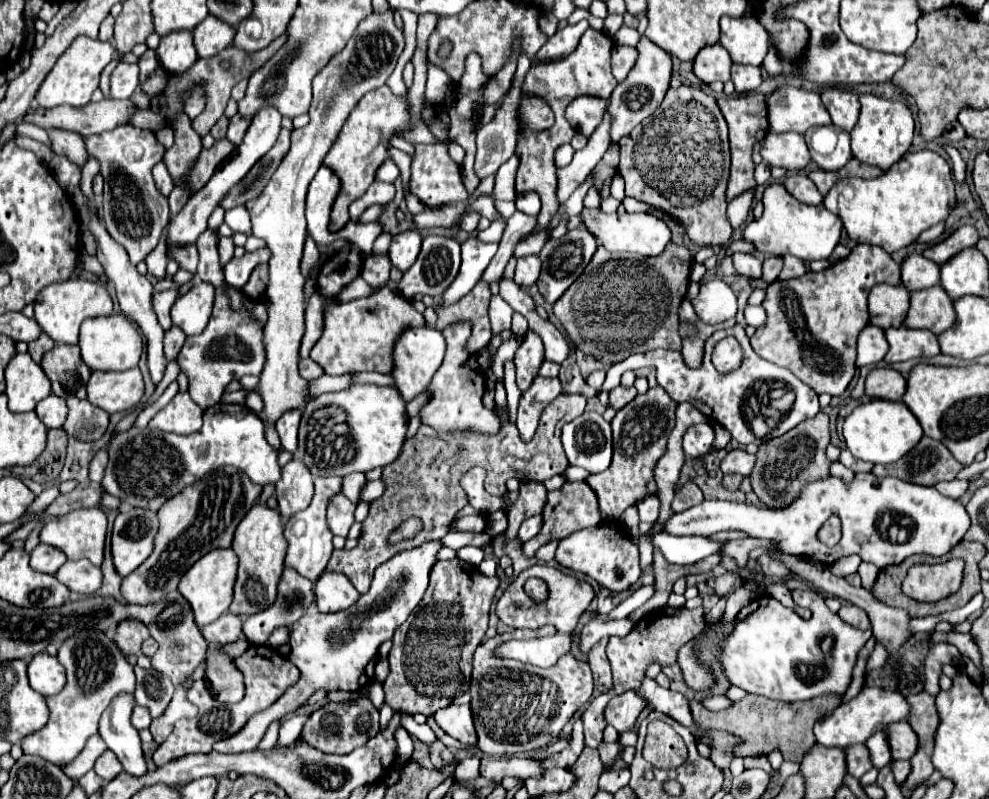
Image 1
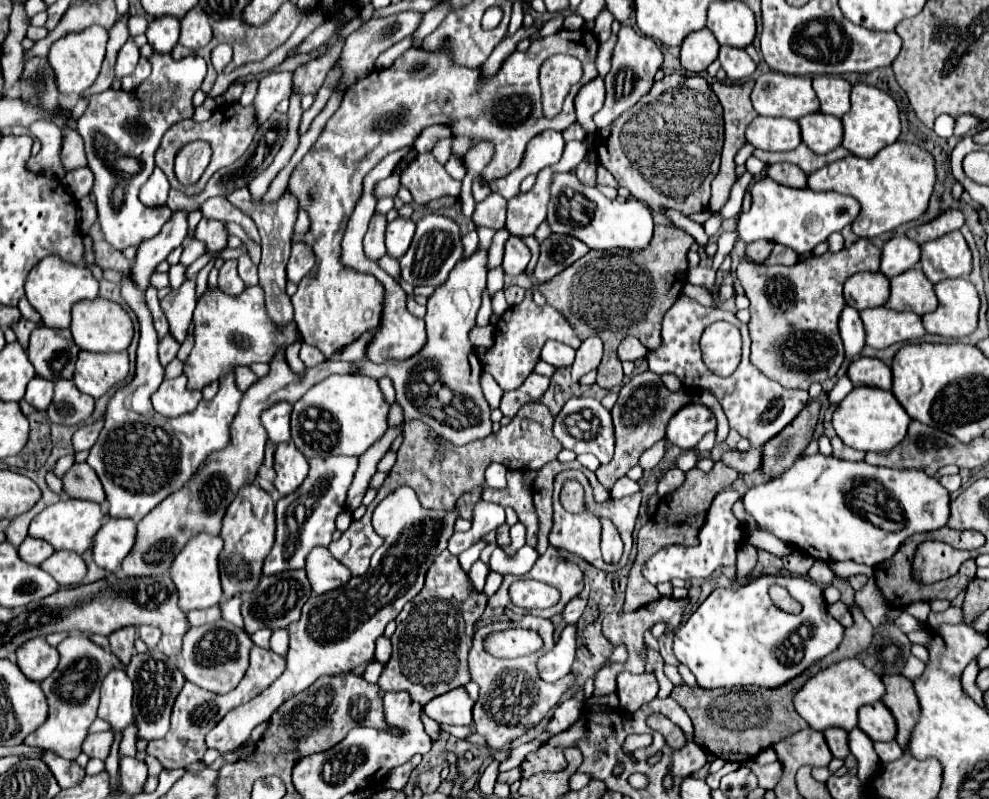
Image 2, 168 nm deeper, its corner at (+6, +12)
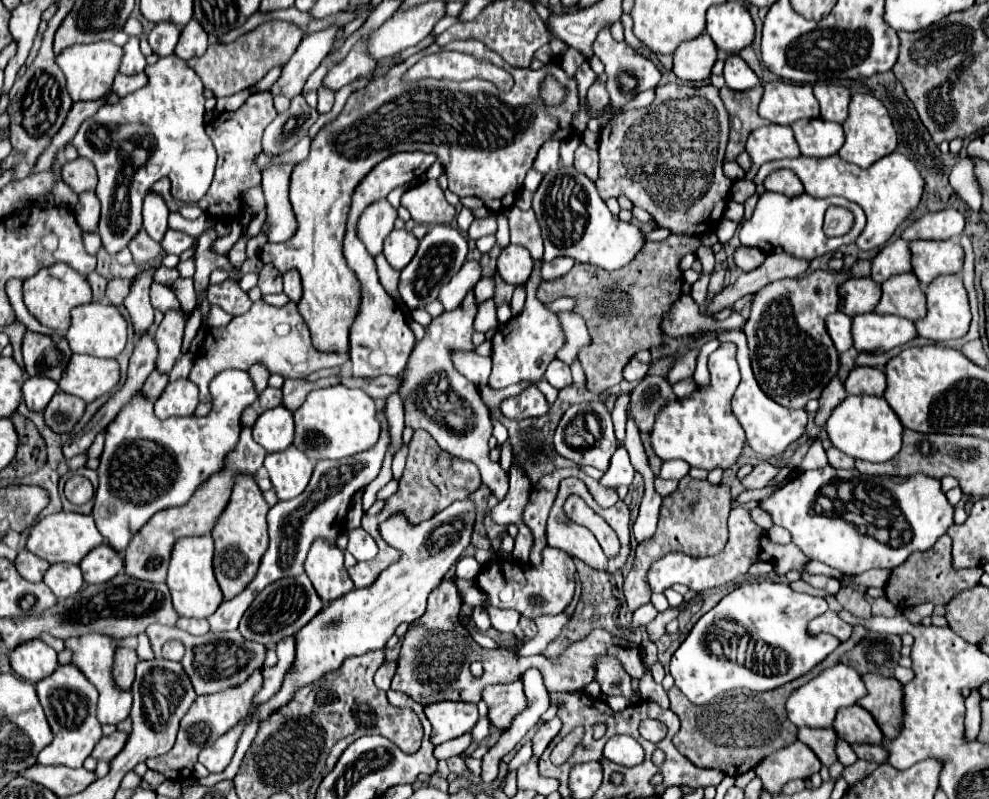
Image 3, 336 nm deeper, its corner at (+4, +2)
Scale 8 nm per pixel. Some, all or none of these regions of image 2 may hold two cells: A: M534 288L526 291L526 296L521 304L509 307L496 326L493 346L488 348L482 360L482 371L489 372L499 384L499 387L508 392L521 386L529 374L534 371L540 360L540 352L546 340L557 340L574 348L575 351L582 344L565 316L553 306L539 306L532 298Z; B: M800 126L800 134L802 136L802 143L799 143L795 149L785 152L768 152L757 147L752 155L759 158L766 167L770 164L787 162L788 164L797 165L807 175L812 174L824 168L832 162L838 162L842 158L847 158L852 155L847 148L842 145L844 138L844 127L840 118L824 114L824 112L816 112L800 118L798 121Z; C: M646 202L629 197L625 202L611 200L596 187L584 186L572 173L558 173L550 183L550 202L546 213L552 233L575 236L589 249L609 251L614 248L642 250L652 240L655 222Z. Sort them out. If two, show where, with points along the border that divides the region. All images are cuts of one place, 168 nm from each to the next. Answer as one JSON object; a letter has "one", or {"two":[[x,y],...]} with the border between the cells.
{"A":"one","B":{"two":[[802,143],[817,154],[826,153],[841,145]]},"C":"one"}

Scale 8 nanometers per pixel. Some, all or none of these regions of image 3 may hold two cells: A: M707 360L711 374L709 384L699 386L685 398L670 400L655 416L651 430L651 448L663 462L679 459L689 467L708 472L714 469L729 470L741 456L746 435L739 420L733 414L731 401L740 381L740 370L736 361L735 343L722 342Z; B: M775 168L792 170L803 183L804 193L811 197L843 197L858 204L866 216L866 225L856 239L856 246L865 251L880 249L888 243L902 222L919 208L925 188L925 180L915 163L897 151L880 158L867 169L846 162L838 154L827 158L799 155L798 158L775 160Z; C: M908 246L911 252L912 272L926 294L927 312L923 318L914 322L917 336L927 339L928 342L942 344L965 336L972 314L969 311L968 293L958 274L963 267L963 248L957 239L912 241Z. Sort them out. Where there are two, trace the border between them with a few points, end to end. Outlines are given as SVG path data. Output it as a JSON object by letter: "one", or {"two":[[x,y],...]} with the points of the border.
{"A":"one","B":"one","C":{"two":[[957,274],[943,273],[937,276],[925,289]]}}

